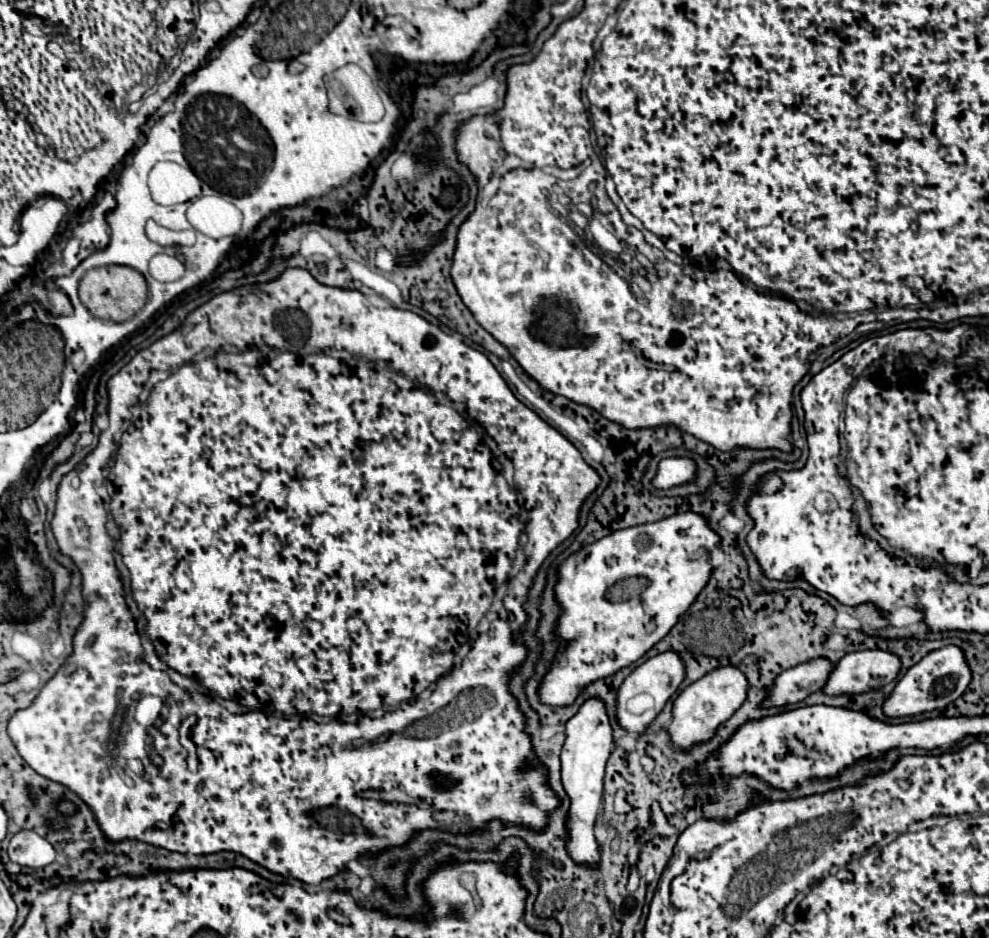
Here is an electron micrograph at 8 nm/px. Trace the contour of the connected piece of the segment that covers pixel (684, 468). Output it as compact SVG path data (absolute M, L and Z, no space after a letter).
M664 458L658 464L658 474L652 480L652 484L656 488L672 488L678 486L682 482L690 482L694 480L694 472L696 472L696 464L688 458Z

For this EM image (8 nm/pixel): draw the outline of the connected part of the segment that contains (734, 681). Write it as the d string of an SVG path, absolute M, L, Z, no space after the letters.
M720 666L702 676L700 680L696 680L694 684L690 684L688 688L684 688L674 700L674 712L672 712L674 720L668 728L672 742L678 748L688 750L690 744L712 738L716 726L726 722L726 718L730 718L738 710L738 706L742 706L742 702L746 700L746 692L748 692L748 680L744 672L736 666Z

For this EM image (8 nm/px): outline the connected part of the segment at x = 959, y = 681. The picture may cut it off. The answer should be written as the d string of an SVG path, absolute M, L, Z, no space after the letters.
M954 644L944 646L940 650L926 654L918 664L914 664L904 674L904 678L896 684L892 696L884 702L884 712L896 718L896 716L914 716L936 708L944 708L964 694L970 680L972 680L972 670L968 666L964 652Z

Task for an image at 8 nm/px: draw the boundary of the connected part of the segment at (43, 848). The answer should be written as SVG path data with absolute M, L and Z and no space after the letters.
M20 830L12 836L8 846L8 856L12 862L22 867L40 869L55 861L56 852L48 840L32 830Z

